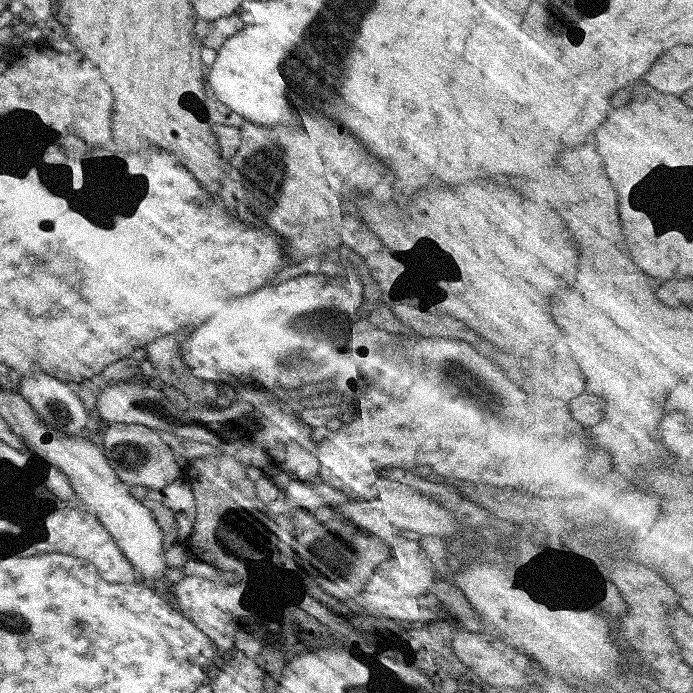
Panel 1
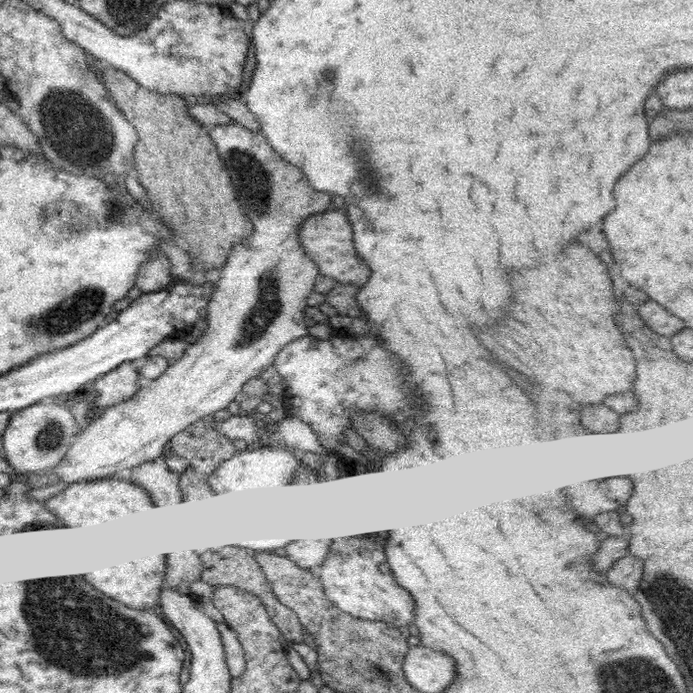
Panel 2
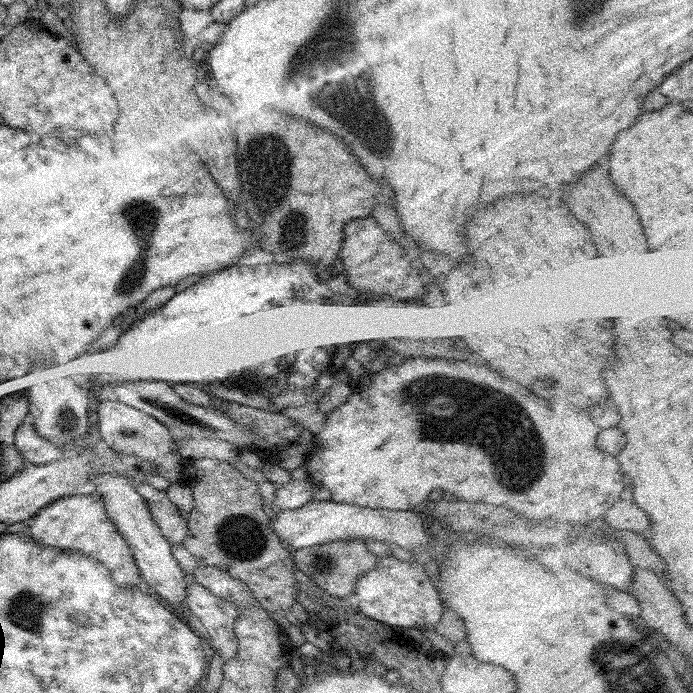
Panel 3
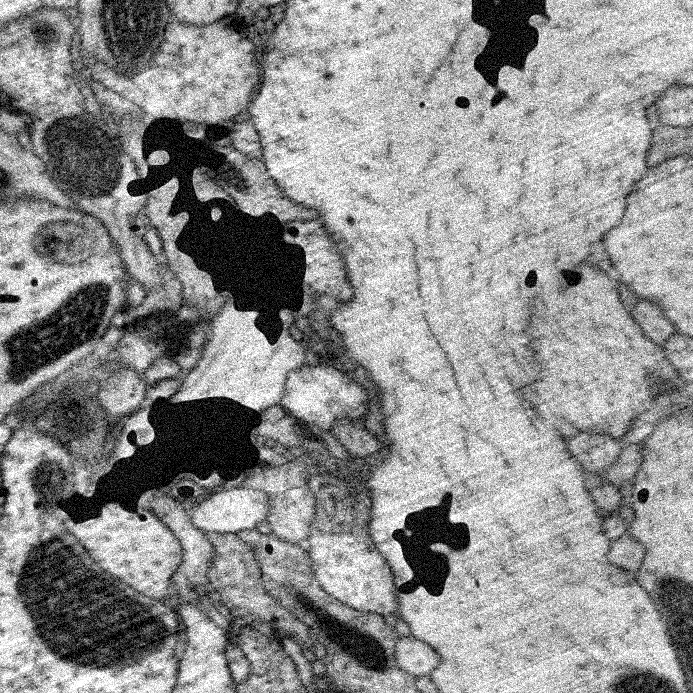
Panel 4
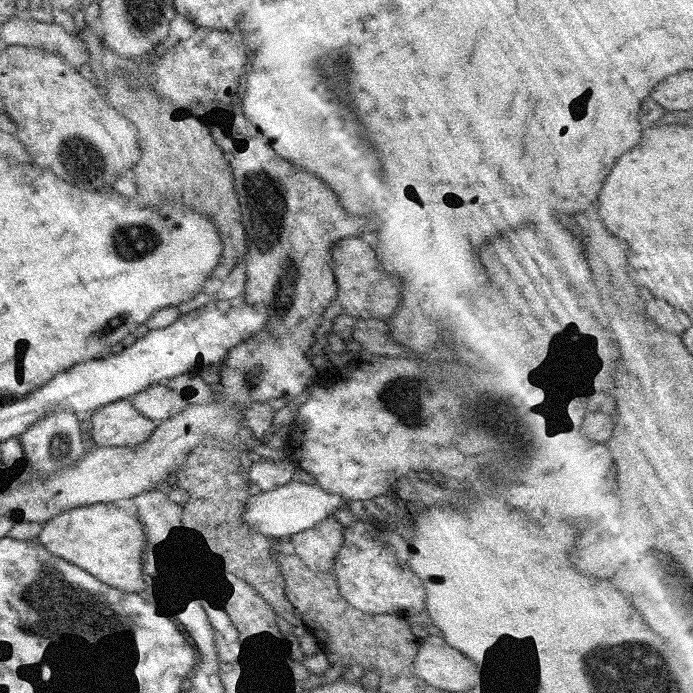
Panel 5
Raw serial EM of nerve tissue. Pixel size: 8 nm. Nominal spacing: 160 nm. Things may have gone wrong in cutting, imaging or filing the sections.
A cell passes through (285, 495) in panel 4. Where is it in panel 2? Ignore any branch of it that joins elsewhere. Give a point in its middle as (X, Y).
(308, 549)

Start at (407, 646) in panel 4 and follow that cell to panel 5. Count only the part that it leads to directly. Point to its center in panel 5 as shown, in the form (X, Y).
(440, 666)

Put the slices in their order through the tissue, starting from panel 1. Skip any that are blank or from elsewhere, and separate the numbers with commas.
1, 3, 5, 2, 4

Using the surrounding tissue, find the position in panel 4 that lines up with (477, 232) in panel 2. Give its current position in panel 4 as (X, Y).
(479, 245)

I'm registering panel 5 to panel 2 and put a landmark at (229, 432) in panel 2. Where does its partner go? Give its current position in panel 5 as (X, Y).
(240, 473)

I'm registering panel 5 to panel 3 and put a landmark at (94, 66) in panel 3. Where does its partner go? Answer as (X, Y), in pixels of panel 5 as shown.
(109, 81)

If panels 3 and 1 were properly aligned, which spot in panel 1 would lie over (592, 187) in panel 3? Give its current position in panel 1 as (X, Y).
(577, 197)

